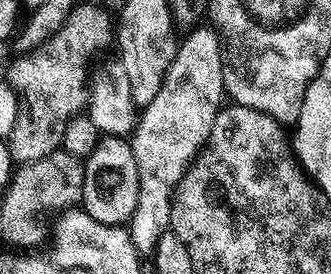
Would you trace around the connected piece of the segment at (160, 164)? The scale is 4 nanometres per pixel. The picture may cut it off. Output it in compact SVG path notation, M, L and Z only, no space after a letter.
M198 25L186 34L189 35L186 39L184 36L180 40L177 56L173 58L172 65L167 69L159 93L155 93L155 101L151 101L140 112L136 126L131 132L131 146L137 166L137 204L127 220L127 228L130 239L141 257L152 256L159 237L163 232L170 230L173 190L193 158L197 156L197 152L205 144L205 138L211 133L211 125L223 103L225 95L223 44L216 30L206 27Z

